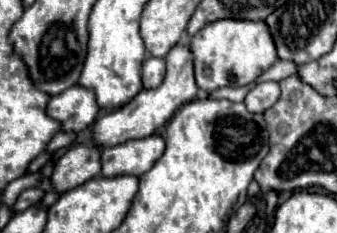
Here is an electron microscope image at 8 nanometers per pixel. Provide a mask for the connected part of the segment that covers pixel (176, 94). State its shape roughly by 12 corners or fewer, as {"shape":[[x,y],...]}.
{"shape":[[176,44],[164,82],[92,126],[96,148],[152,136],[194,100],[194,56]]}

